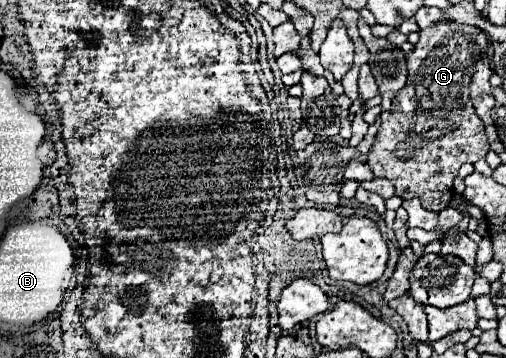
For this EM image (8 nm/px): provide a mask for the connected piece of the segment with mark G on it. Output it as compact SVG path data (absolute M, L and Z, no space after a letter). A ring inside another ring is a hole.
M443 18L433 26L419 32L419 42L415 50L407 56L409 80L407 88L395 96L389 112L381 114L381 126L375 136L375 142L367 154L369 166L375 176L389 178L395 184L395 194L403 200L419 198L421 206L427 210L443 210L453 198L453 178L457 176L463 162L477 162L489 152L489 142L481 118L475 114L475 108L469 98L469 84L475 64L487 54L489 38L487 34L469 24L459 24L455 20Z

